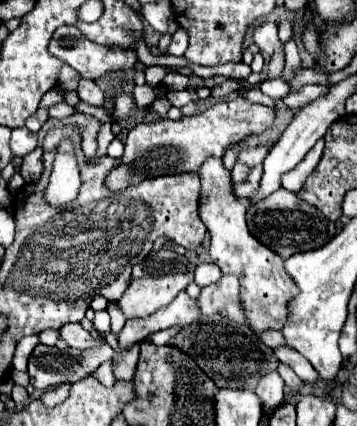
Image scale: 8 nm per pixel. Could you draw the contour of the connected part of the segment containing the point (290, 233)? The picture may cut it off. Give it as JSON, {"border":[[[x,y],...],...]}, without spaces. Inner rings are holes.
{"border":[[[279,189],[271,193],[267,199],[253,205],[253,209],[247,209],[247,225],[249,231],[271,251],[281,255],[283,259],[299,253],[299,251],[311,251],[335,237],[335,225],[327,221],[313,205],[301,201],[295,193],[287,189]]]}

